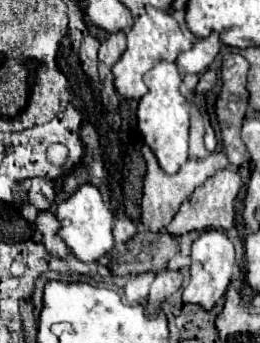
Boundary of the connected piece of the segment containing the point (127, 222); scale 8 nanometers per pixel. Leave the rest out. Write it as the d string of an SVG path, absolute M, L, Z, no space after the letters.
M119 219L119 221L115 221L115 225L113 225L113 237L115 237L115 241L119 241L119 243L125 243L125 241L131 239L135 233L137 233L137 227L135 227L135 223L133 223L131 219Z

